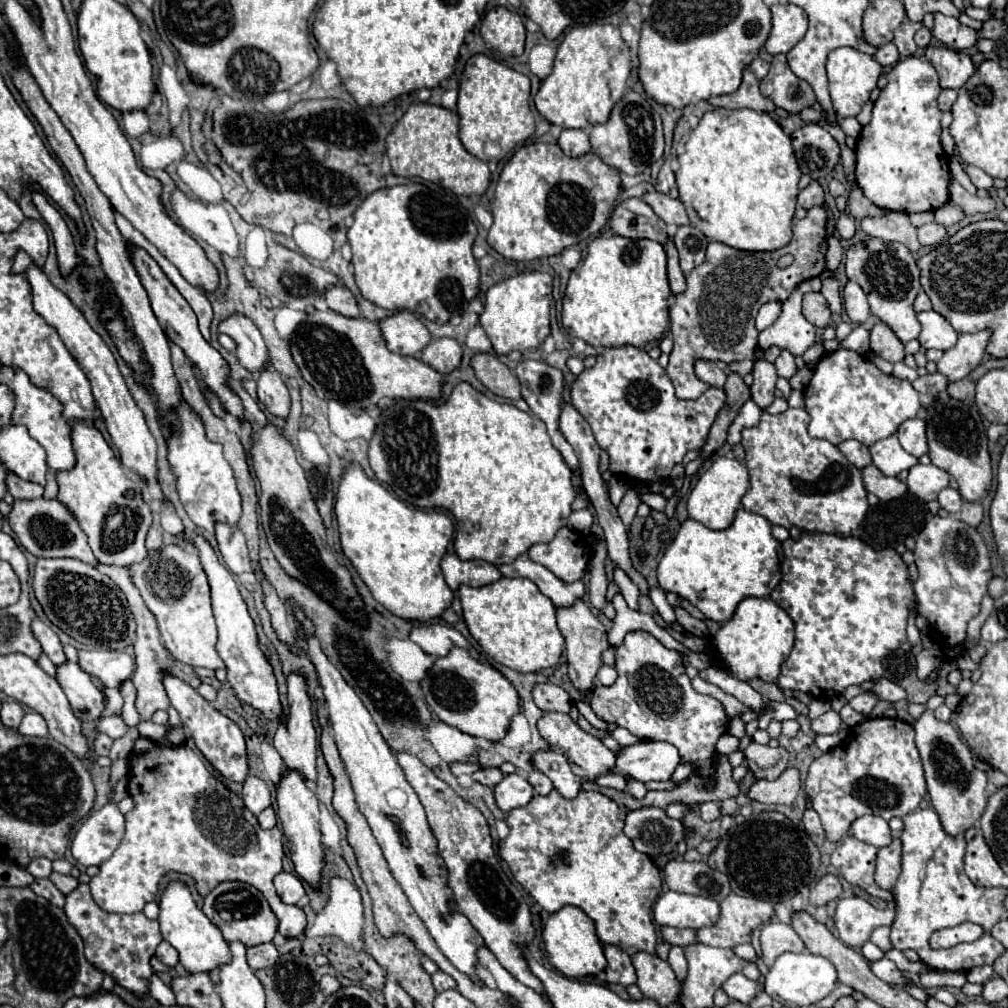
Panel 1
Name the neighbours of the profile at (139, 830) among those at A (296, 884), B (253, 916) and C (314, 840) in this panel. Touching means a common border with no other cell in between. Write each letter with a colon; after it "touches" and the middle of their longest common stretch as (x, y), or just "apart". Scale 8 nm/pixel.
A: touches (276, 891)
B: touches (254, 888)
C: touches (283, 839)

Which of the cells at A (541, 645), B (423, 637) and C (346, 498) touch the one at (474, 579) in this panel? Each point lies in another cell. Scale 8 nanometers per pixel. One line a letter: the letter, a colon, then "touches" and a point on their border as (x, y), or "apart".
A: touches (477, 586)
B: apart
C: touches (444, 577)

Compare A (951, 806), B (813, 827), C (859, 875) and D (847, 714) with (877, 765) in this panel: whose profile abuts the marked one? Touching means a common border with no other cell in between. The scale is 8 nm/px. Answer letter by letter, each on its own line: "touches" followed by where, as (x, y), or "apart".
A: touches (920, 759)
B: touches (820, 820)
C: touches (842, 839)
D: touches (856, 724)

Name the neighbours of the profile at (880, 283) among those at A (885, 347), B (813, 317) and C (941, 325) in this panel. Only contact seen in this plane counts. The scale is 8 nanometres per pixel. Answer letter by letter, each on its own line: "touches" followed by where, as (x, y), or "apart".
A: touches (892, 330)
B: apart
C: touches (920, 325)

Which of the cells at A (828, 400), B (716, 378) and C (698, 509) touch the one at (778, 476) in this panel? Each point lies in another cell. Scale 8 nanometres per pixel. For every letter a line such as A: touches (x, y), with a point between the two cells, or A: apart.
A: touches (813, 436)
B: apart
C: touches (749, 483)

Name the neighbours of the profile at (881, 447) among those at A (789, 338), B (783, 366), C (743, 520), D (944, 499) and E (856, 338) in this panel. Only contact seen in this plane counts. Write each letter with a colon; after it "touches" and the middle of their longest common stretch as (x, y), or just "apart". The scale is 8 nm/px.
A: apart
B: apart
C: apart
D: apart
E: apart

